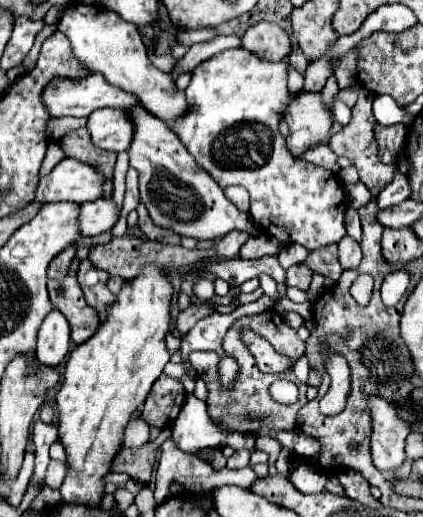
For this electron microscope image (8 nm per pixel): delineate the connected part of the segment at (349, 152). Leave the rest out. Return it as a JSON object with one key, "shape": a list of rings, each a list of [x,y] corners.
{"shape":[[[362,84],[360,92],[358,92],[358,102],[352,108],[352,120],[348,126],[344,126],[338,134],[334,134],[330,138],[330,148],[334,154],[338,156],[346,156],[358,170],[362,182],[370,188],[370,192],[374,196],[378,196],[378,192],[392,180],[394,176],[394,168],[392,166],[384,166],[378,156],[376,156],[376,140],[374,140],[374,116],[372,116],[372,92],[368,92],[368,88]]]}

